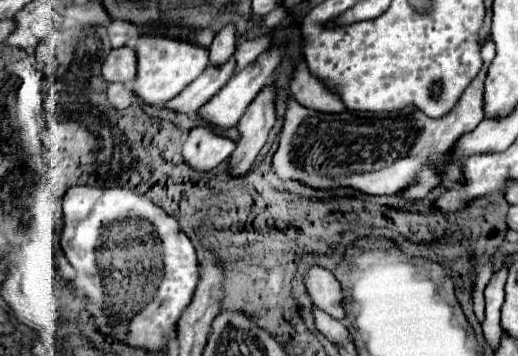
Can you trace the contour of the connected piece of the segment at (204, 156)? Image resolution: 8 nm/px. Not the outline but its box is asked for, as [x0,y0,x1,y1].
[182,126,234,172]

